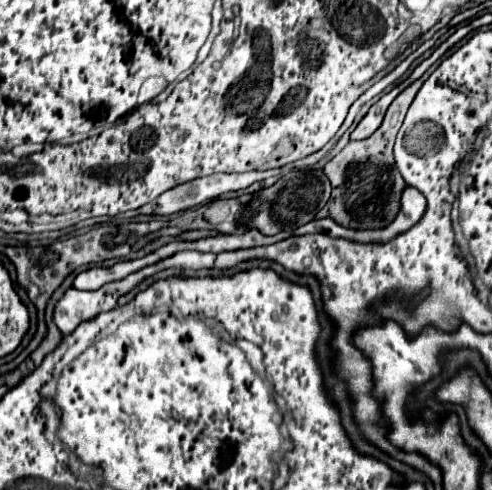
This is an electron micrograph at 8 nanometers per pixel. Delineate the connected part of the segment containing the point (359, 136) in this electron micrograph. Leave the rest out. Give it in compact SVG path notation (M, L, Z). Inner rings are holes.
M392 94L382 96L382 98L368 110L368 114L360 120L360 124L356 126L356 130L352 132L350 138L352 138L352 140L364 140L366 136L372 136L372 134L380 128L382 120L384 120L384 114L386 114L386 110L388 110L388 106L390 106L392 100L394 100Z

